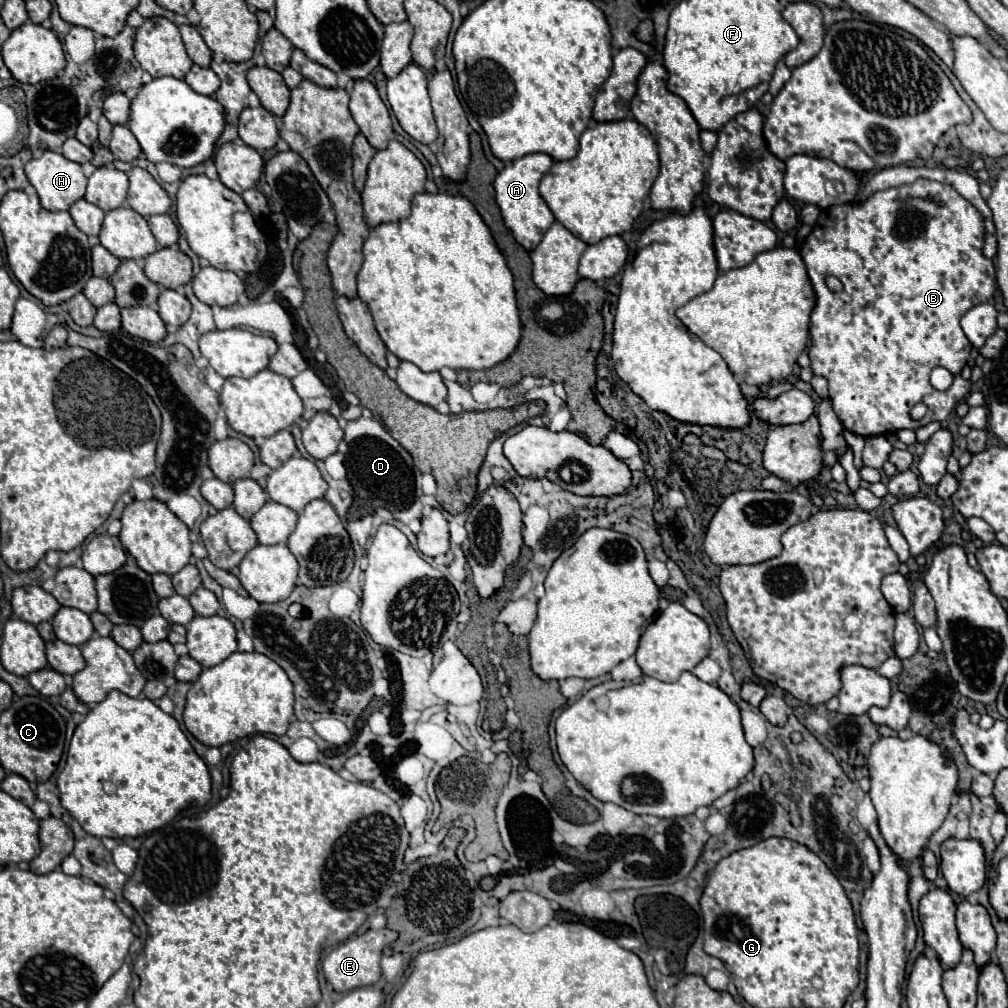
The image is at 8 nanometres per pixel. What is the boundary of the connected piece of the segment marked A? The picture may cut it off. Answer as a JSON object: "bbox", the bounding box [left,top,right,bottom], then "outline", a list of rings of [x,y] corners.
{"bbox":[493,153,555,251],"outline":[[[531,153],[531,155],[525,155],[521,159],[511,161],[511,165],[507,165],[497,175],[497,179],[493,181],[495,201],[497,201],[499,209],[501,209],[505,227],[511,229],[511,233],[517,239],[517,243],[523,245],[527,251],[531,251],[533,247],[537,247],[537,243],[541,243],[543,233],[555,221],[551,209],[547,207],[547,203],[541,199],[541,195],[537,191],[541,177],[551,169],[551,165],[553,165],[553,159],[549,155],[545,155],[545,153]]]}

